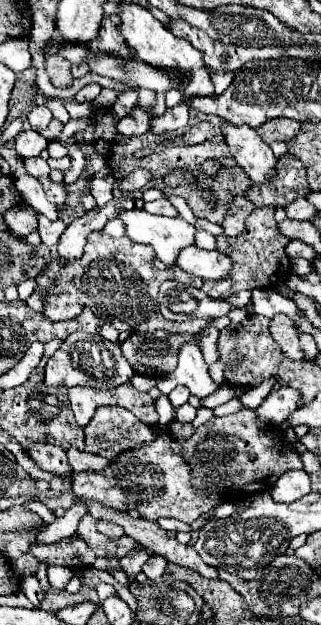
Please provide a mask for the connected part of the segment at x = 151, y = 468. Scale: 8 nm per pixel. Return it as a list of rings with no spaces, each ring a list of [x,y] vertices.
[[[171,421],[167,425],[155,425],[153,441],[119,453],[119,457],[115,457],[115,461],[111,461],[107,465],[107,469],[103,469],[103,473],[91,473],[91,471],[75,473],[73,475],[75,477],[73,493],[77,497],[75,505],[69,507],[61,515],[61,519],[47,525],[37,535],[37,543],[53,543],[53,541],[71,537],[77,531],[79,519],[83,517],[83,513],[87,513],[87,501],[97,501],[97,503],[107,505],[117,511],[139,511],[139,515],[143,519],[155,521],[155,523],[161,517],[173,517],[183,523],[193,523],[205,511],[209,511],[223,497],[223,493],[203,495],[201,491],[193,491],[191,477],[189,477],[191,469],[181,457],[183,439],[173,435],[173,431],[169,427],[187,427],[187,435],[191,435],[195,431],[191,423],[179,423],[179,421]]]

